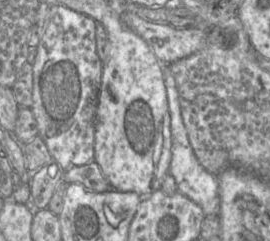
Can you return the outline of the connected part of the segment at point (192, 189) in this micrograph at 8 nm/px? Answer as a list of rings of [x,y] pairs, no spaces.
[[[163,65],[164,83],[166,87],[168,107],[170,113],[170,127],[172,136],[172,155],[169,173],[177,183],[178,192],[182,193],[198,204],[205,216],[218,215],[220,207],[219,184],[215,174],[208,172],[198,161],[189,142],[188,134],[183,123],[179,94],[175,79],[169,69],[169,65]]]

